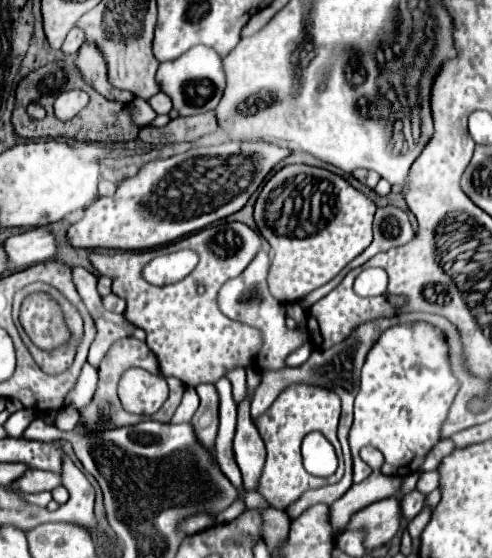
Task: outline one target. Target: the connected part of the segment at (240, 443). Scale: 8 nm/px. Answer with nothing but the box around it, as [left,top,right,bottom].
[232,399,266,491]

